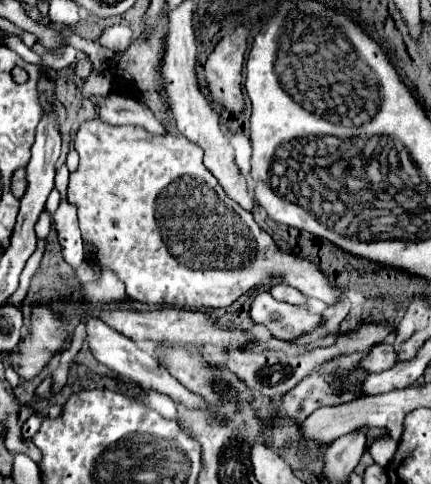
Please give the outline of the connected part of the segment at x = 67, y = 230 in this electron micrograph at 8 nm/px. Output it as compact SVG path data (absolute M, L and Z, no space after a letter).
M66 167L58 169L56 173L56 189L60 191L60 205L52 215L52 219L64 249L64 259L76 269L84 261L84 249L82 249L82 235L76 219L76 207L68 203L68 169Z

